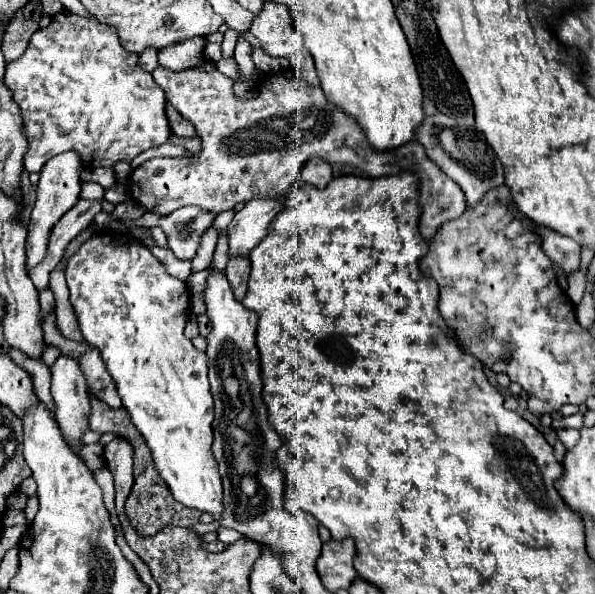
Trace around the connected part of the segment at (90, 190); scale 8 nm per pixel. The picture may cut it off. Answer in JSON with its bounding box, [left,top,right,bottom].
[81,181,105,199]

